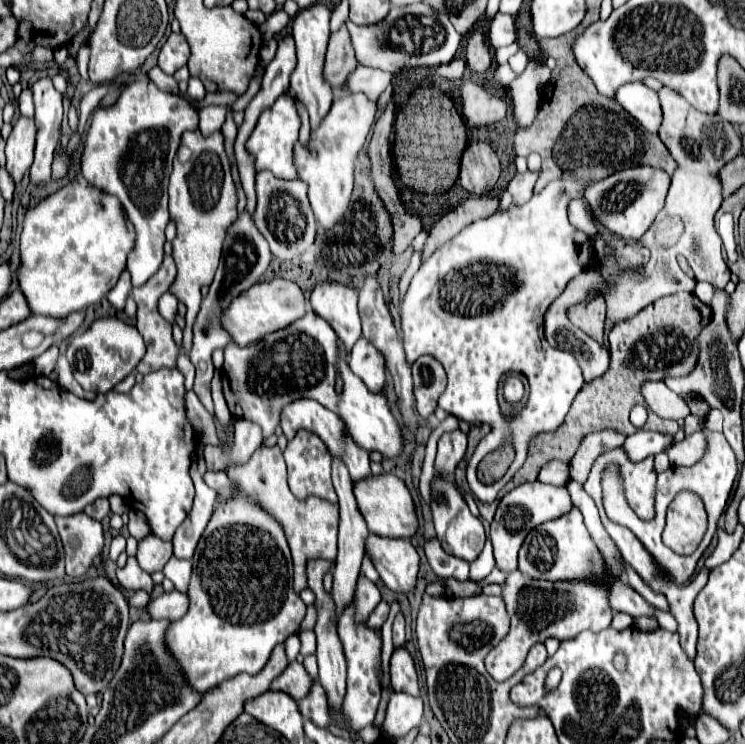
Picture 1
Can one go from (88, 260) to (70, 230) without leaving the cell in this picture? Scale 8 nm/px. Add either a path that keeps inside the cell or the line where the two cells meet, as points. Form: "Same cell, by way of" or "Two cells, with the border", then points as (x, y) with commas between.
Same cell, by way of (95, 242)

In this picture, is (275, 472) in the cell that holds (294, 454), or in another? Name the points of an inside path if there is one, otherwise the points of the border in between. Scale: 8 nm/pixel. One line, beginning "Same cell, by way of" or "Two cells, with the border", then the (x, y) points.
Two cells, with the border (283, 451), (284, 460), (286, 461), (288, 486), (296, 498), (304, 501), (309, 497), (320, 497), (323, 501), (338, 504)

